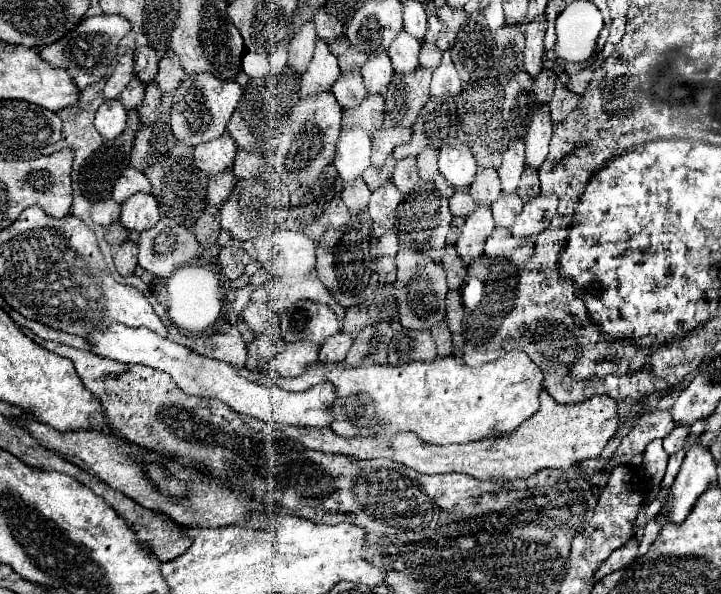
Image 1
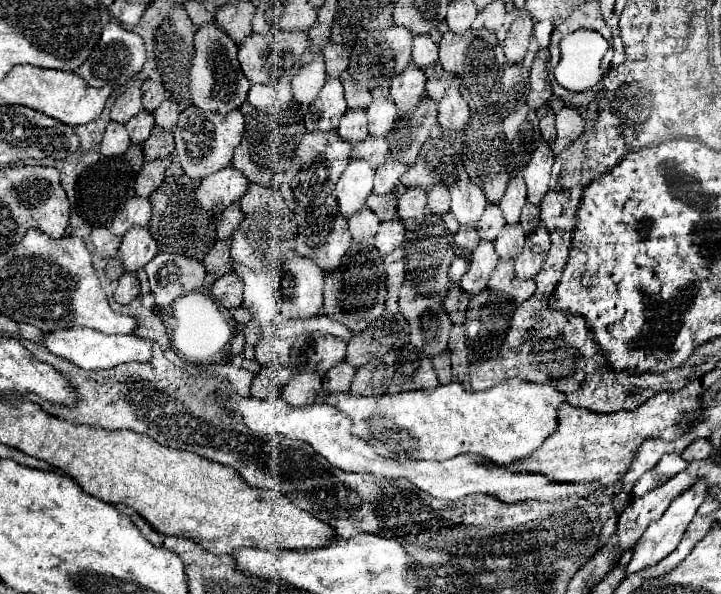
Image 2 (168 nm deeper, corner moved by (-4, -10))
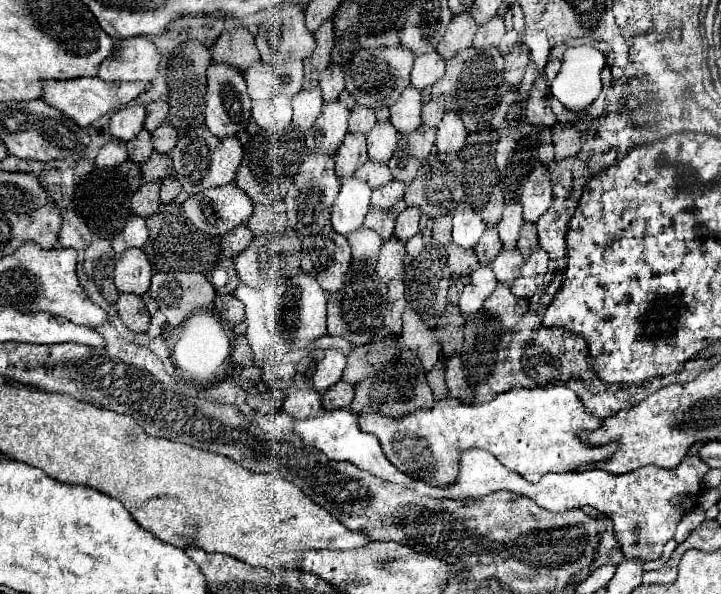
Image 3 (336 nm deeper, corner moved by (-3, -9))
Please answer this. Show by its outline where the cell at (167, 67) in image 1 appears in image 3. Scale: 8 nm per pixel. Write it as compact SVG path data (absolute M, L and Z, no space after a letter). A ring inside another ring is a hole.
M163 122L161 126L157 126L157 130L151 134L153 136L153 144L157 150L171 154L175 142L177 142L177 128L171 126L169 122Z

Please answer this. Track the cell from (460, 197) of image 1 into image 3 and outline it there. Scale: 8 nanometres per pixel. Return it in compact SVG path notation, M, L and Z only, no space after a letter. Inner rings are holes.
M455 242L449 244L447 248L447 262L449 262L449 268L453 274L457 276L465 276L465 274L471 274L475 270L475 254L473 250L465 250L461 246L455 246Z

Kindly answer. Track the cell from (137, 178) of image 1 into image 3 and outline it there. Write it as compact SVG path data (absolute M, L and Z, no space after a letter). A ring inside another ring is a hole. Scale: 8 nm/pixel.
M133 214L133 216L129 216L129 218L125 220L123 230L113 238L113 248L115 248L117 254L121 254L123 250L133 248L133 246L135 246L135 248L141 248L141 246L145 244L147 236L149 236L149 230L147 230L145 218Z

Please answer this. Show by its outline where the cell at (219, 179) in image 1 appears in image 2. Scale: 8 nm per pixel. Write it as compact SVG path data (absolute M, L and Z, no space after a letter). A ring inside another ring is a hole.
M232 205L228 207L224 213L220 213L216 217L216 233L218 233L218 239L232 239L232 233L240 227L244 219L244 213L240 211L240 205Z

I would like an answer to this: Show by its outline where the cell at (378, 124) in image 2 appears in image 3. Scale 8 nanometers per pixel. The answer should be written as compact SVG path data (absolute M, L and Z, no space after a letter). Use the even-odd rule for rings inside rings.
M389 120L377 122L375 128L367 134L367 152L369 158L375 162L389 162L395 146L397 146L397 130Z

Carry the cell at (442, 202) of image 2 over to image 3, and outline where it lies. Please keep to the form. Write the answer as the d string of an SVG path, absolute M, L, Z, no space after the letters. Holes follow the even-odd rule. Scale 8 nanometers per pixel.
M445 214L442 217L429 218L433 221L432 236L425 240L425 244L437 244L437 246L445 246L451 242L452 234L452 215Z

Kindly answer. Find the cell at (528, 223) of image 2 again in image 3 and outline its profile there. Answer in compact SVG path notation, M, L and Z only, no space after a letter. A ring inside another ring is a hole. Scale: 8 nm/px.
M523 222L523 224L521 224L517 248L521 250L523 256L529 256L529 252L531 252L533 248L537 248L537 226L535 226L535 224L531 224L531 222Z

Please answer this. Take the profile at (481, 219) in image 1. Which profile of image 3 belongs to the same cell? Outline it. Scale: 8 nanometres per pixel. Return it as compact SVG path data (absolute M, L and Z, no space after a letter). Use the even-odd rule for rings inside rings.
M479 264L477 270L471 274L471 284L467 284L459 298L459 308L465 316L475 314L483 308L485 298L495 290L497 280L493 274L491 264Z

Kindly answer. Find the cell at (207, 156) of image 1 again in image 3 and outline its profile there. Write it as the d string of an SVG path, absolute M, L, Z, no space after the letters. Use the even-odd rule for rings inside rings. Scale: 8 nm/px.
M235 184L203 190L201 196L191 196L183 202L183 214L191 226L211 236L221 236L233 226L247 222L253 212L251 198Z

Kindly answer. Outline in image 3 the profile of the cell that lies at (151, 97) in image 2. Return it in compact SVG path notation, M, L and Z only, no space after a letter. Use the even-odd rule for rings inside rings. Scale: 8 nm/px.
M153 100L147 104L147 118L145 118L145 128L153 132L165 118L167 118L169 106L165 100Z

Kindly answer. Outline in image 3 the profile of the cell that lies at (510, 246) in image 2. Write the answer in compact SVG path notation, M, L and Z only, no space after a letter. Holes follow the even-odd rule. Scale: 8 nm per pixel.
M501 248L499 256L493 260L493 270L499 282L513 282L513 278L517 278L521 262L525 258L521 256L519 248Z

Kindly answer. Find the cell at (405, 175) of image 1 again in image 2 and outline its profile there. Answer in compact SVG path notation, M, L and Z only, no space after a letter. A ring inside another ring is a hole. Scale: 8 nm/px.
M406 189L398 199L398 219L402 223L416 221L422 223L426 217L426 193L422 189Z

